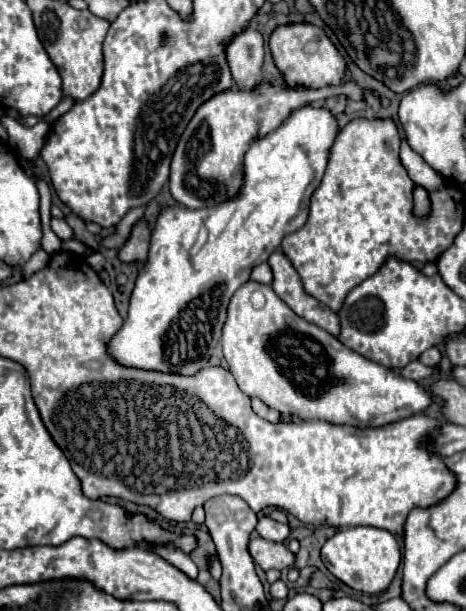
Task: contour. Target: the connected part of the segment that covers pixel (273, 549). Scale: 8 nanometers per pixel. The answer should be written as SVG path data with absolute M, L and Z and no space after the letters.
M253 538L249 542L249 554L263 570L271 570L271 568L283 570L283 568L291 568L295 562L295 556L287 550L285 544L267 542L263 538Z

